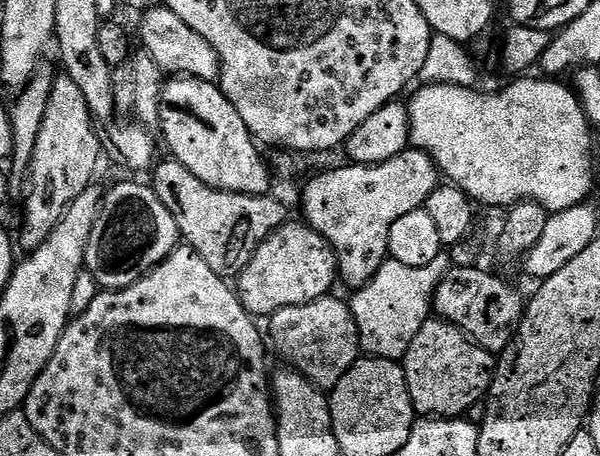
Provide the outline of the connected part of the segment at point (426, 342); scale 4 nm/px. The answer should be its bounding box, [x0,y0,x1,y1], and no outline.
[401,319,497,418]

